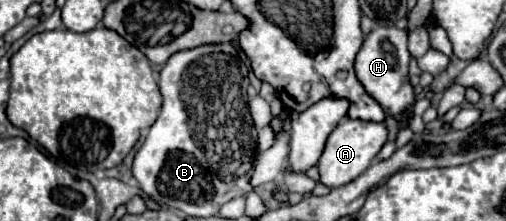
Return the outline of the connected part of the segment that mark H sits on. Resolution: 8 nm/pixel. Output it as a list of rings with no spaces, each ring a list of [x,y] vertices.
[[[397,27],[373,29],[365,37],[363,47],[355,57],[355,73],[357,79],[363,83],[365,91],[385,109],[389,117],[395,117],[399,121],[399,133],[395,139],[397,147],[407,145],[413,137],[413,131],[409,129],[407,123],[409,111],[415,103],[415,91],[413,85],[409,83],[409,61],[411,61],[411,53],[407,49],[407,29],[397,29]]]

